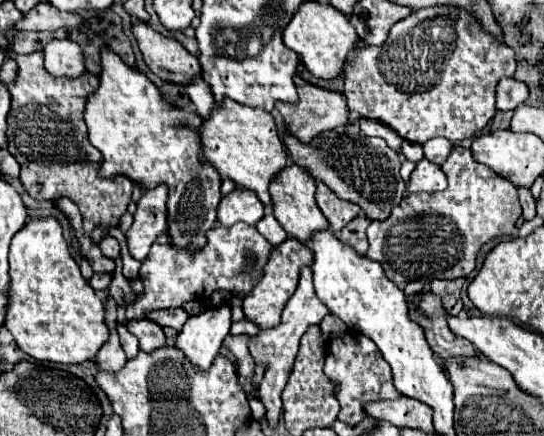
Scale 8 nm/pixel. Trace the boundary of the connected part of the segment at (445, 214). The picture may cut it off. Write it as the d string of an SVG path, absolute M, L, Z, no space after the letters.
M454 146L448 160L441 168L448 180L448 188L444 192L408 194L402 198L398 206L392 208L392 214L388 220L372 222L366 230L368 242L370 242L366 256L370 260L380 262L386 276L398 286L408 284L412 280L430 284L436 278L456 280L456 278L468 276L476 266L476 254L482 248L482 244L486 244L496 236L512 236L516 230L516 220L522 214L516 186L508 184L506 178L500 178L494 170L486 168L484 164L478 164L470 148Z

